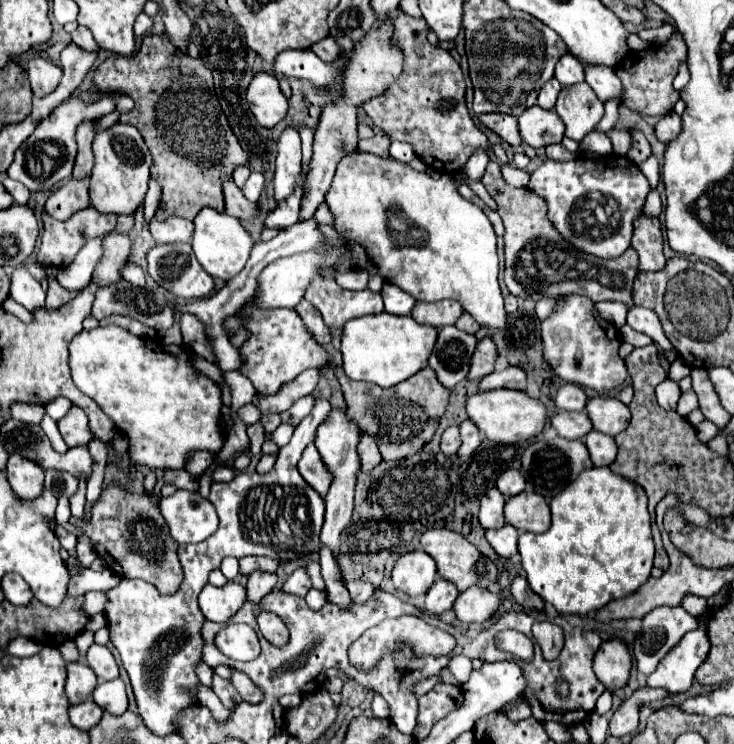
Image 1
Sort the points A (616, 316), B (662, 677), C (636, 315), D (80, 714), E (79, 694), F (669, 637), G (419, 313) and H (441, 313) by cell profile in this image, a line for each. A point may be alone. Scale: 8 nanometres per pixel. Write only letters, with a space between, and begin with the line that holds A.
A
B
C
D
E
F
G H

